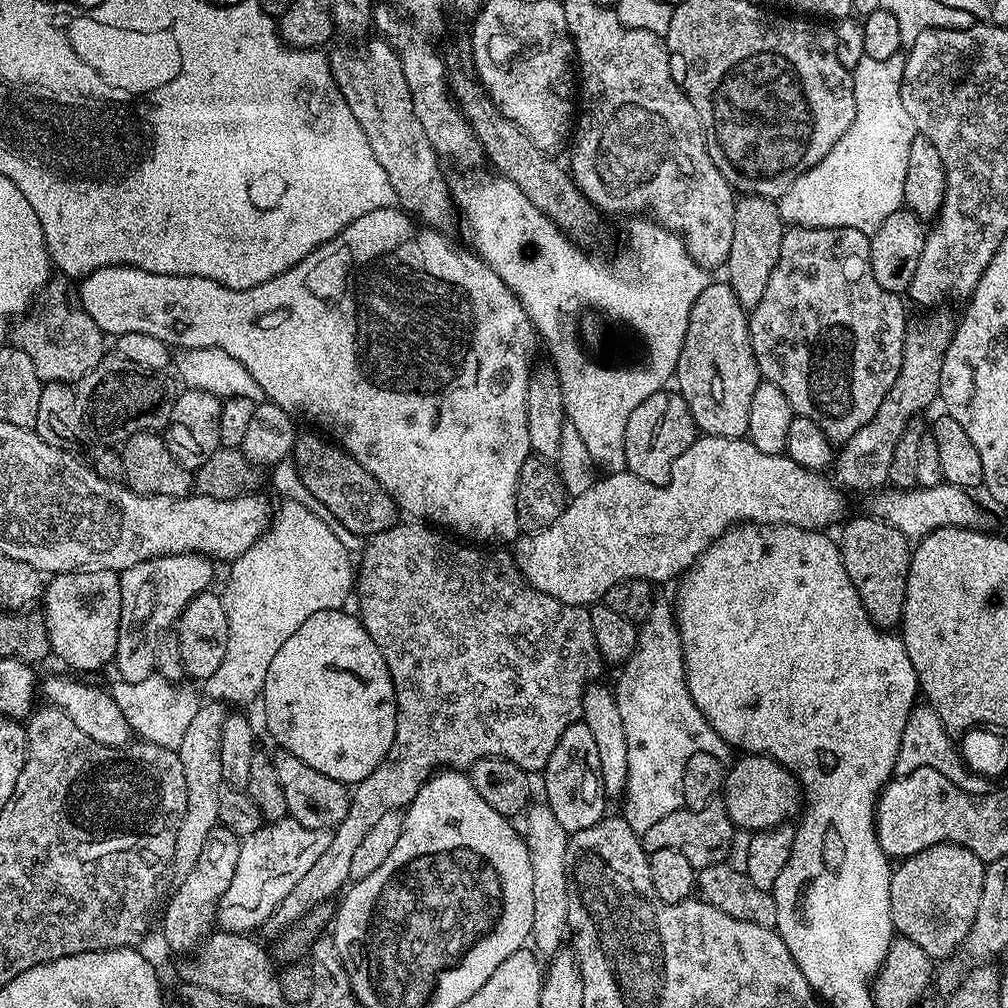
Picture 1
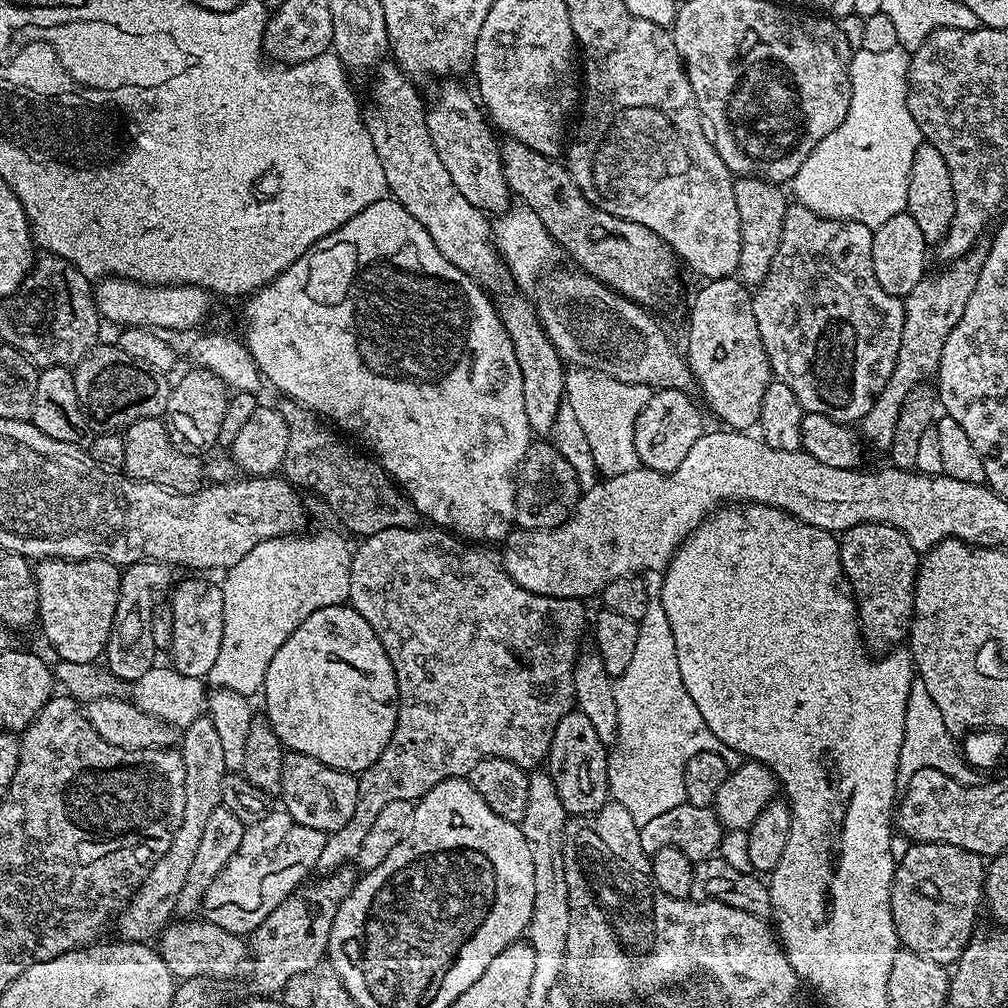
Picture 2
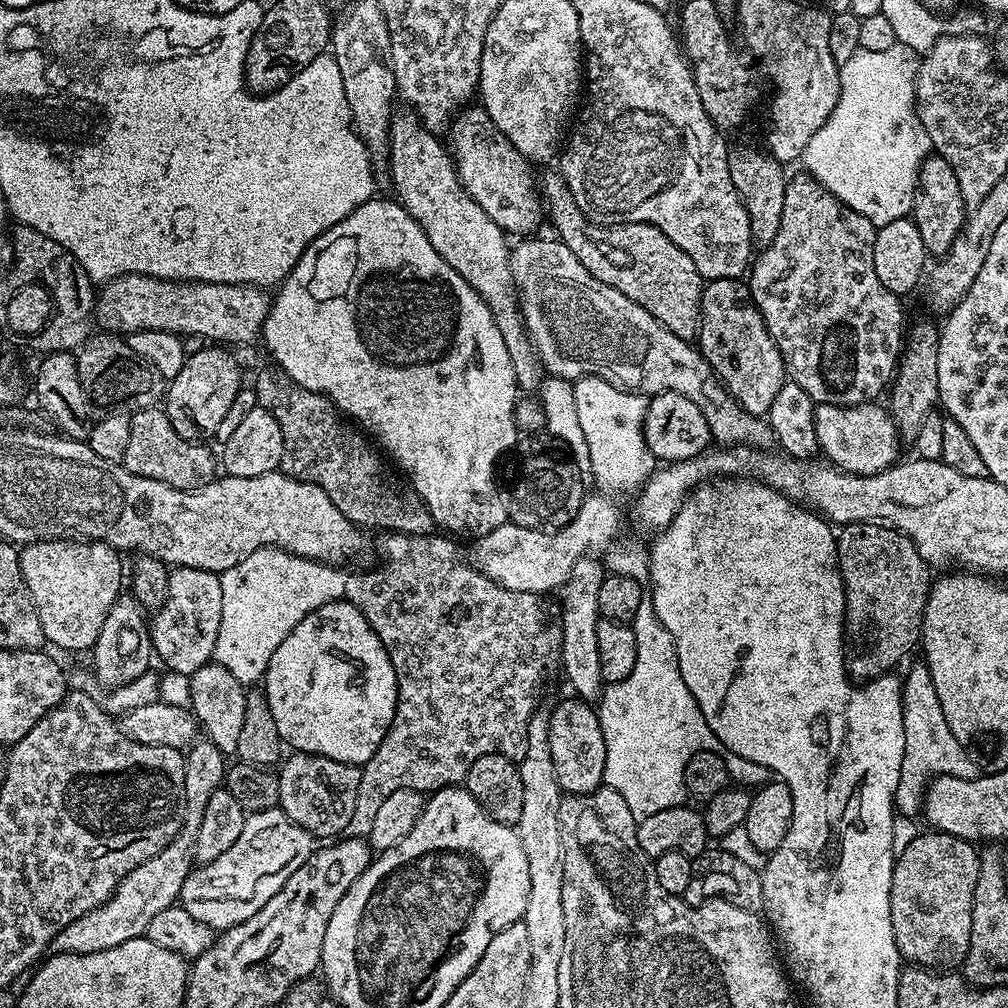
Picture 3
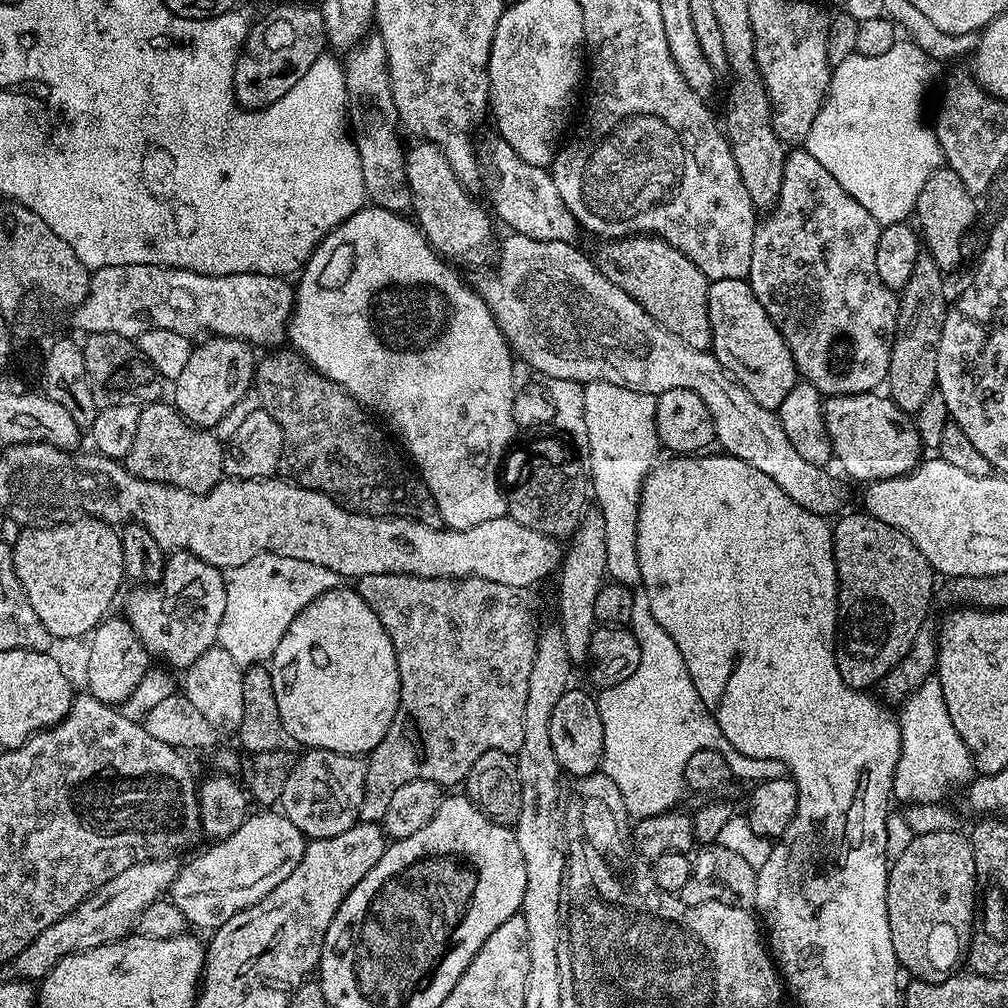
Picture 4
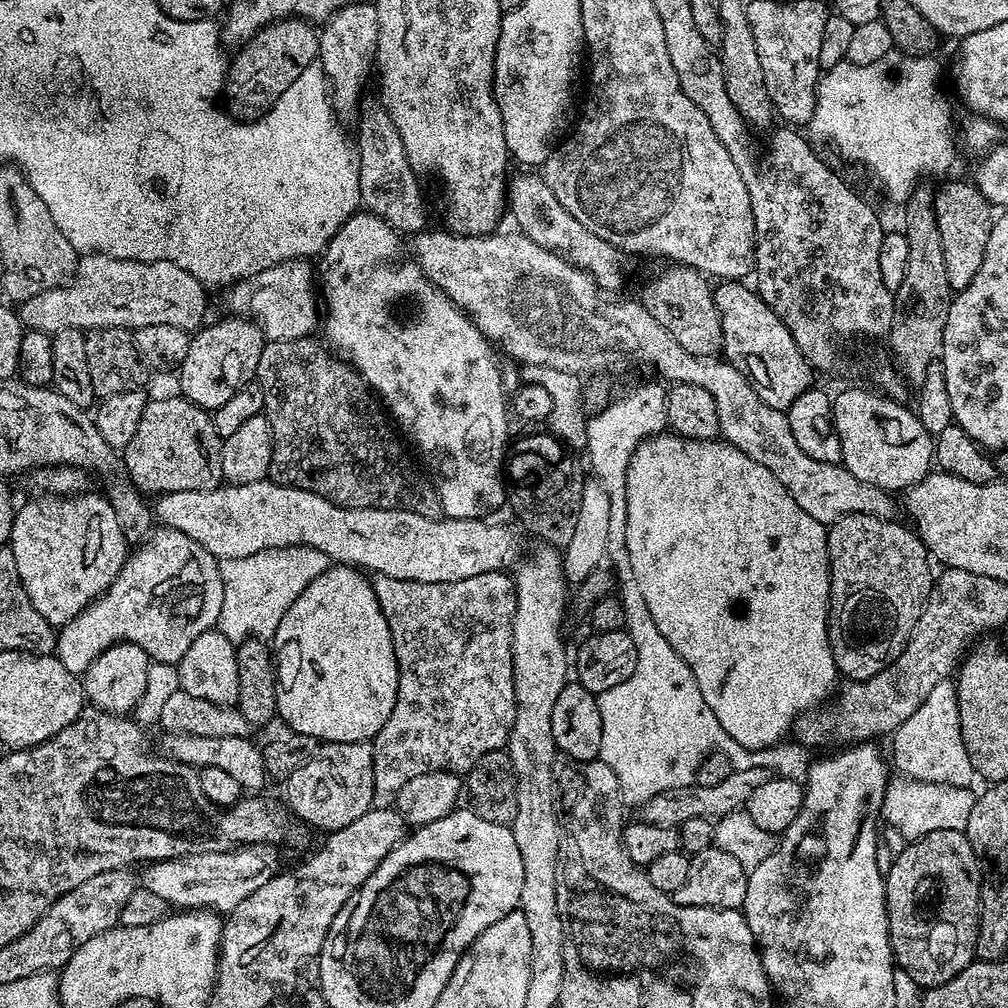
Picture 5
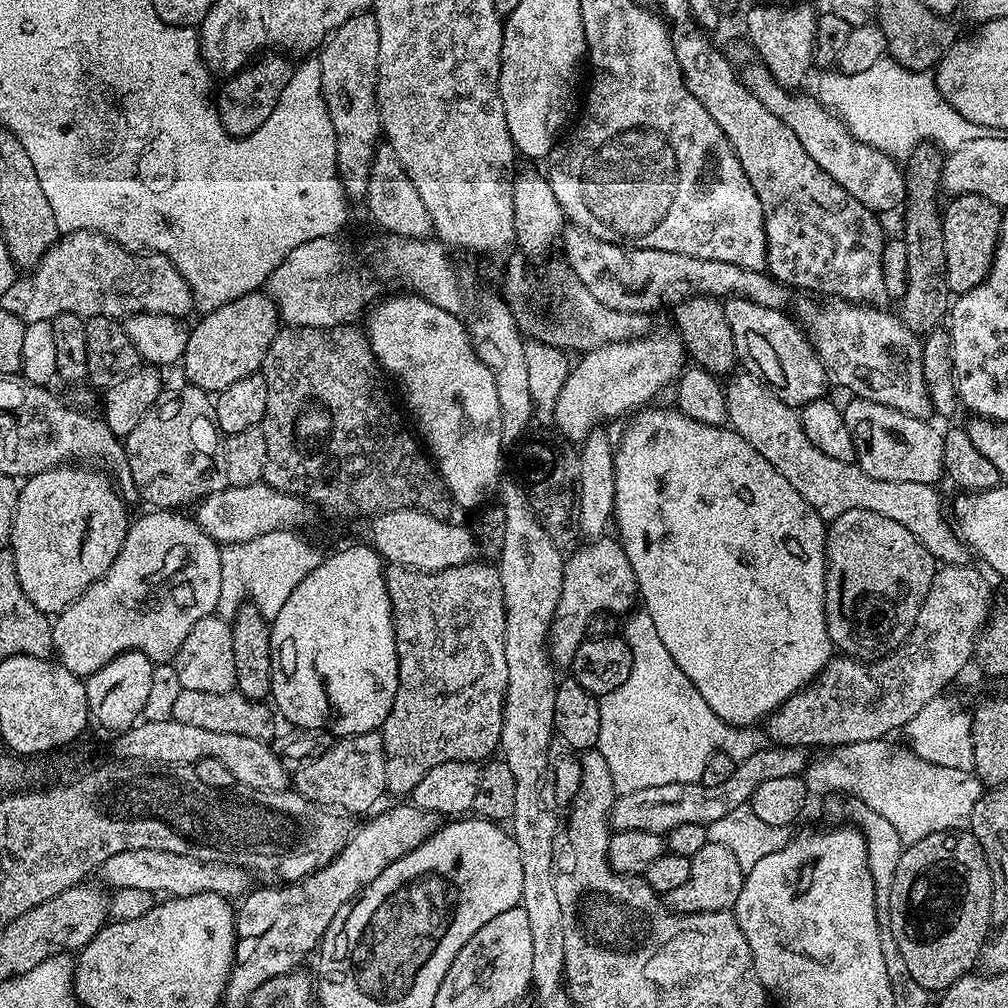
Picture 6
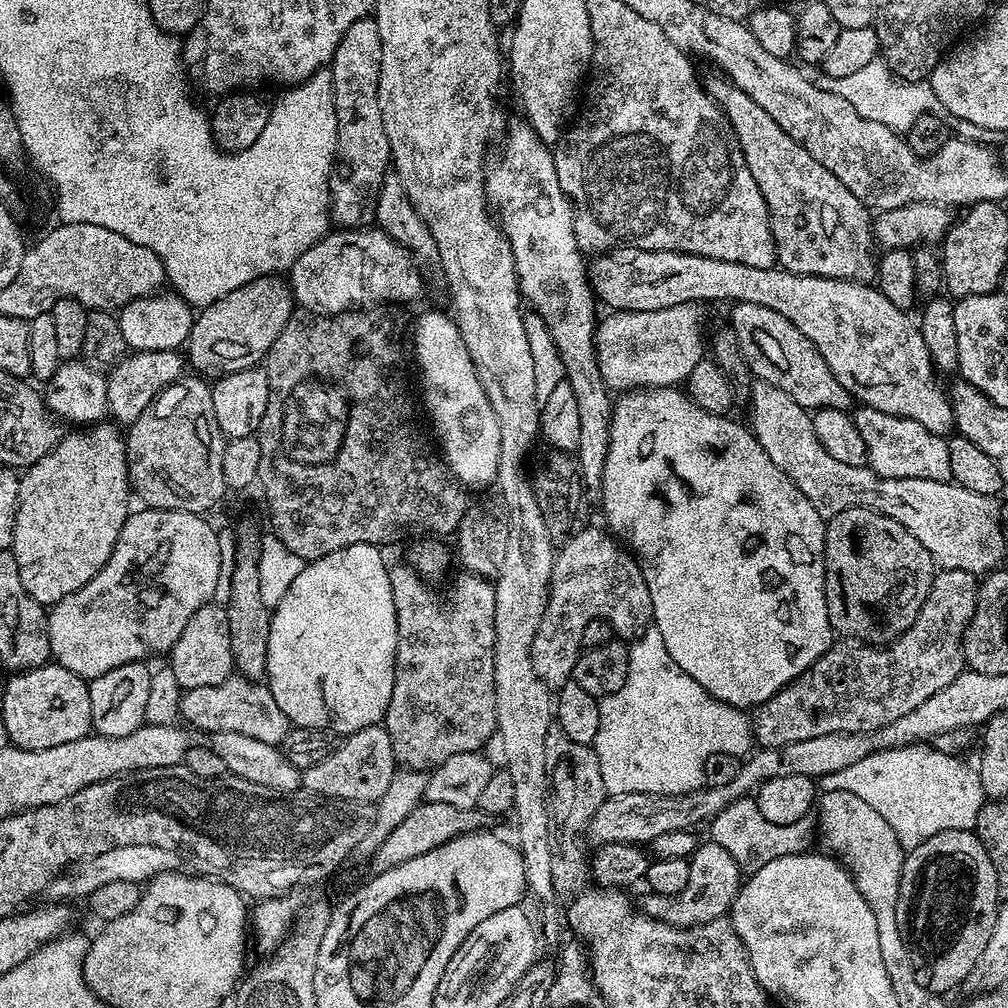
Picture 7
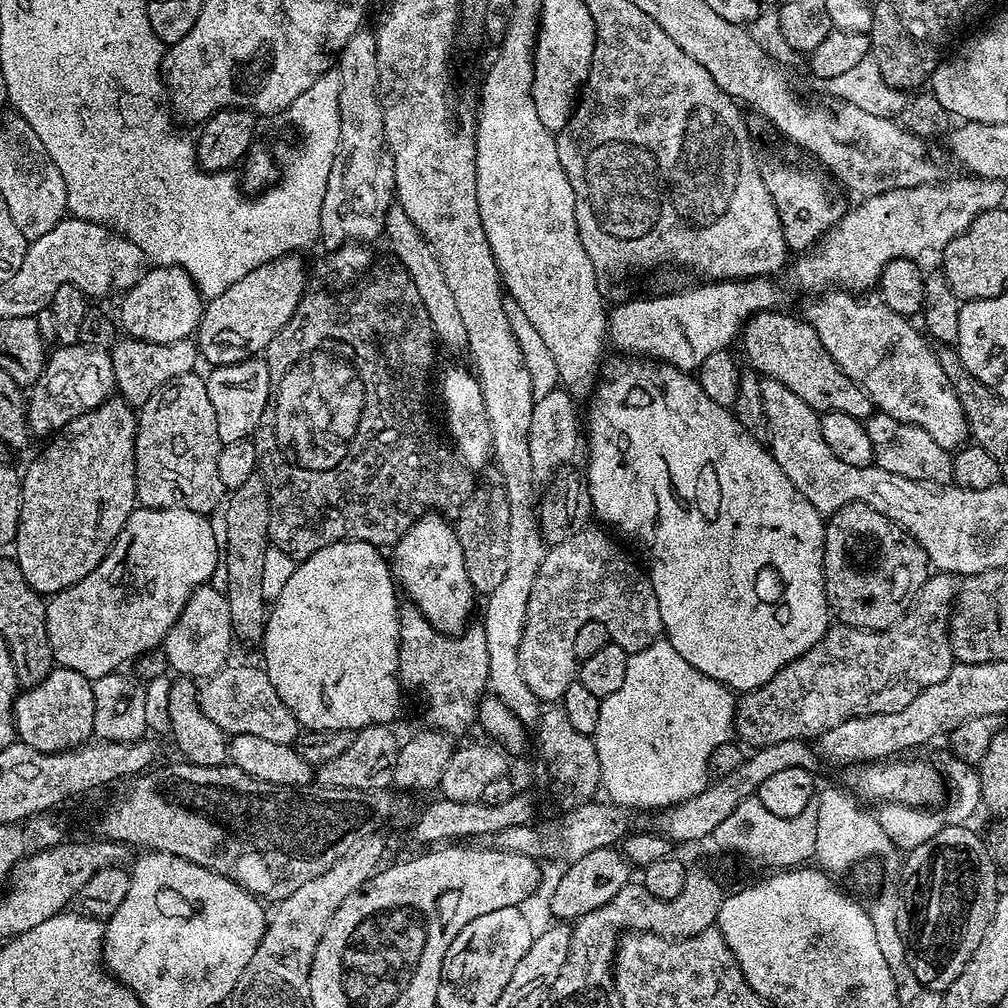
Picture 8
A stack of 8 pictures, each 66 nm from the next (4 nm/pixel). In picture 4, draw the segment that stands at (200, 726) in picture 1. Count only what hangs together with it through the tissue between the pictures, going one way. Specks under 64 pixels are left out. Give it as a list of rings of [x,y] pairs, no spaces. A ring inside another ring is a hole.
[[[174,856],[143,860],[110,878],[110,882],[86,897],[79,906],[70,910],[70,914],[54,922],[54,926],[42,930],[42,934],[38,934],[38,938],[34,938],[34,942],[30,942],[30,946],[26,946],[26,950],[12,960],[10,971],[16,975],[13,977],[20,982],[39,982],[62,958],[123,940],[133,931],[142,910],[171,889],[180,869],[177,860]]]

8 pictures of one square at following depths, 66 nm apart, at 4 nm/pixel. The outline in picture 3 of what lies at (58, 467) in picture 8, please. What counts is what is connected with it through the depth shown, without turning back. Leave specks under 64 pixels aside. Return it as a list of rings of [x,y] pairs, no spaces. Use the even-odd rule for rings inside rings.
[[[40,540],[19,549],[20,569],[24,584],[30,590],[30,598],[38,610],[38,622],[42,622],[45,641],[64,652],[87,653],[102,634],[102,622],[110,614],[110,606],[122,595],[120,583],[125,583],[126,568],[120,565],[121,553],[97,540]]]

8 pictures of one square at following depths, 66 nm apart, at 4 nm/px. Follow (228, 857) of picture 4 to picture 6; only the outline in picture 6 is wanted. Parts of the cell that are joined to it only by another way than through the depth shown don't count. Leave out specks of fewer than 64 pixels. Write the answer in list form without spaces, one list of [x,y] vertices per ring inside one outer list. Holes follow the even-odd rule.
[[[124,850],[122,854],[114,854],[106,858],[106,862],[98,869],[109,889],[129,888],[130,890],[146,890],[153,894],[169,896],[193,896],[202,892],[217,892],[225,898],[240,898],[249,891],[249,873],[234,864],[217,864],[203,860],[191,860],[188,856],[174,854],[166,850]]]

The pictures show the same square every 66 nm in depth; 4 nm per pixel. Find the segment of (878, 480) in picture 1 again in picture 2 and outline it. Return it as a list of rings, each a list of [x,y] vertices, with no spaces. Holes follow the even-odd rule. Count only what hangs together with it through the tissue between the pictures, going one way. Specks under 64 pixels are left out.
[[[984,242],[977,243],[976,247],[970,249],[965,256],[958,257],[957,260],[945,263],[944,268],[940,268],[936,273],[925,275],[914,290],[910,290],[908,296],[903,297],[904,302],[904,321],[902,322],[902,342],[898,346],[898,358],[894,362],[894,374],[890,374],[890,382],[882,386],[882,394],[874,402],[874,406],[863,418],[862,436],[865,441],[868,440],[874,447],[880,450],[886,450],[892,445],[894,438],[894,426],[898,426],[898,414],[906,402],[906,398],[912,393],[913,388],[921,387],[925,382],[931,381],[940,368],[940,359],[942,358],[942,346],[946,346],[946,338],[950,338],[950,330],[958,326],[958,318],[962,318],[962,310],[966,310],[966,302],[970,294],[974,294],[974,286],[978,282],[978,274],[982,270],[982,262],[986,262],[988,253],[988,244]]]

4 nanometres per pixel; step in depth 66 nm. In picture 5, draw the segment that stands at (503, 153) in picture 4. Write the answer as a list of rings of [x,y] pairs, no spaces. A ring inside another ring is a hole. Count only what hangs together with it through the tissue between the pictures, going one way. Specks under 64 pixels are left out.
[[[524,170],[521,176],[513,175],[510,180],[510,216],[516,219],[515,227],[525,236],[546,250],[565,256],[572,264],[588,272],[599,288],[609,294],[619,293],[624,284],[624,272],[620,269],[621,249],[608,244],[606,238],[598,238],[594,230],[582,226],[574,214],[570,214],[558,202],[554,190],[544,180],[543,175],[532,170]]]

